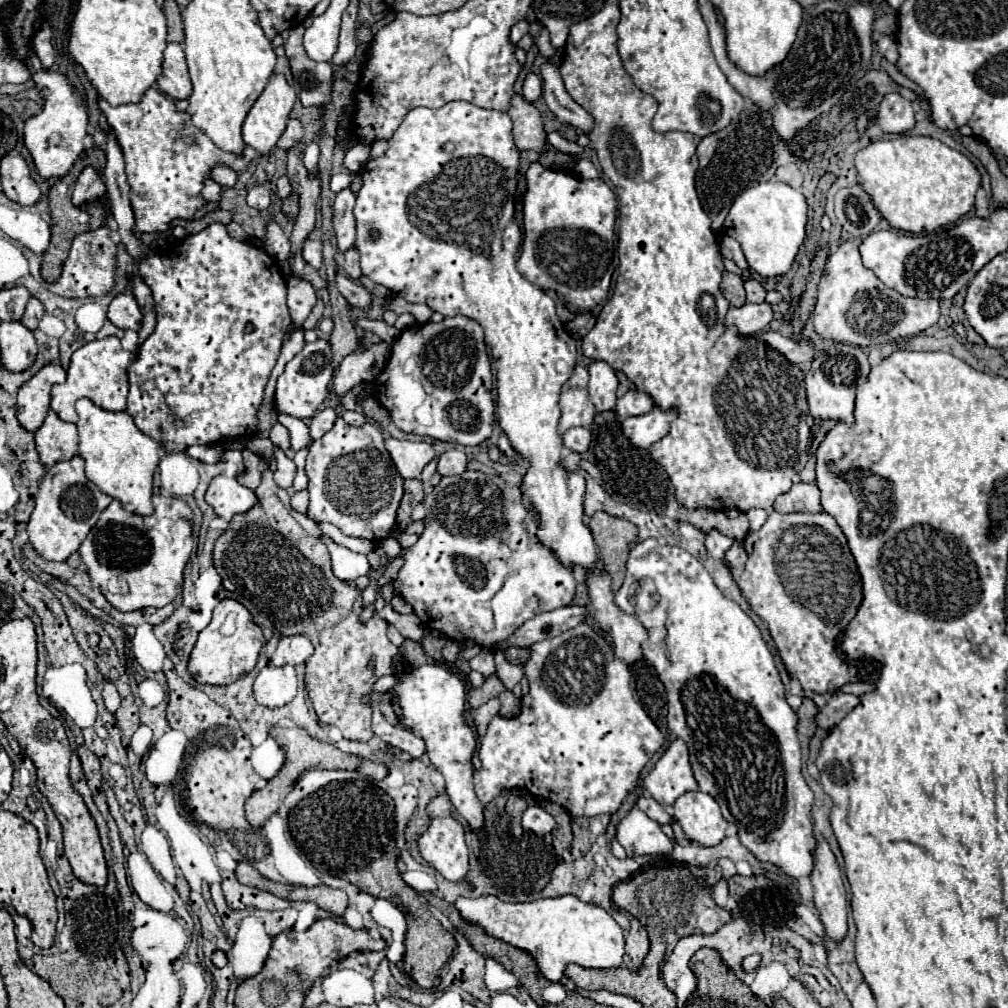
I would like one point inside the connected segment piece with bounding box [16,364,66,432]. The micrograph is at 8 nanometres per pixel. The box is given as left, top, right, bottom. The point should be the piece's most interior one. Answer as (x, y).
(33, 402)

